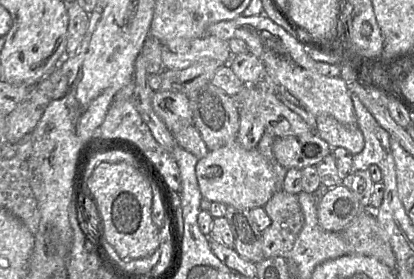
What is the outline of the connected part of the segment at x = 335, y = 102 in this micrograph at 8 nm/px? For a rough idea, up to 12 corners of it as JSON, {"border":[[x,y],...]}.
{"border":[[267,16],[210,24],[242,39],[265,74],[315,117],[357,125],[351,92]]}

